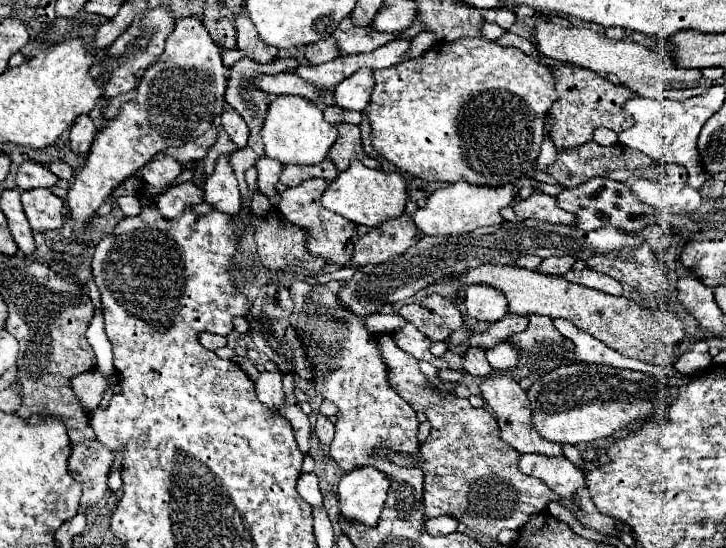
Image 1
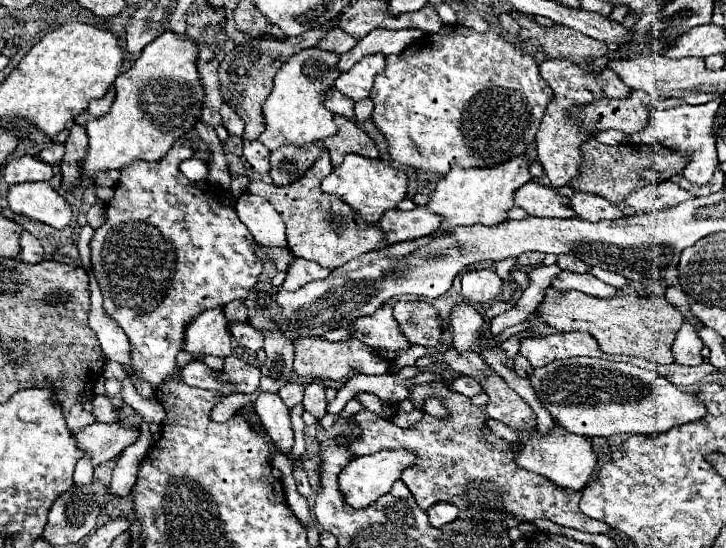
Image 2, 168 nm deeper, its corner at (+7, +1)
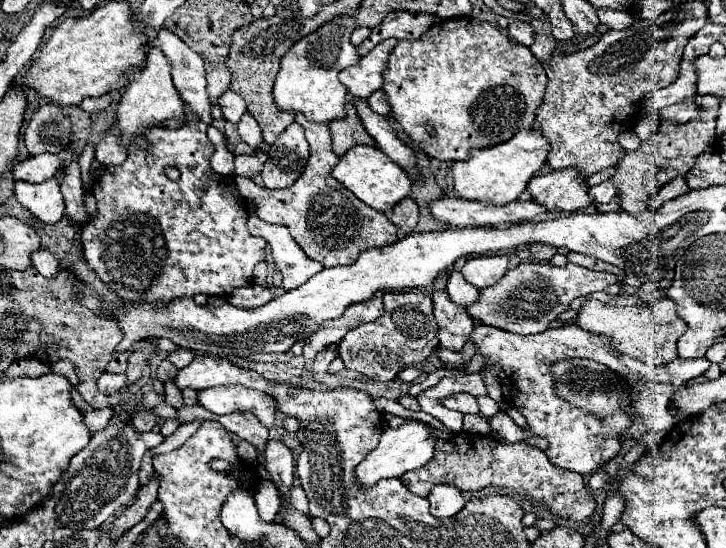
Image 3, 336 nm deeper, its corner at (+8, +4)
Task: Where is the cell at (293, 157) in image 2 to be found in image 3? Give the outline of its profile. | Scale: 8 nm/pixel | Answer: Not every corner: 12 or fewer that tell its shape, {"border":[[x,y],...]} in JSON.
{"border":[[293,122],[269,148],[263,184],[291,186],[305,170],[309,144]]}

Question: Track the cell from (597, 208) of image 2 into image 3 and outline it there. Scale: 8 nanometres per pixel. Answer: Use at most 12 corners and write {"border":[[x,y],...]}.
{"border":[[611,180],[589,188],[595,202],[611,202],[617,188]]}

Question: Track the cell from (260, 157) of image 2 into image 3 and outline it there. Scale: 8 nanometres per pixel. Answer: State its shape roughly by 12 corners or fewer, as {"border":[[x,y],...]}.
{"border":[[249,112],[241,116],[239,136],[253,150],[263,144],[261,128]]}

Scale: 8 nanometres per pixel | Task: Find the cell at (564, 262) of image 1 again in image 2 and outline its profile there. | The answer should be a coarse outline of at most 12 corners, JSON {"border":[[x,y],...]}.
{"border":[[558,255],[560,269],[588,273],[584,261],[574,255]]}

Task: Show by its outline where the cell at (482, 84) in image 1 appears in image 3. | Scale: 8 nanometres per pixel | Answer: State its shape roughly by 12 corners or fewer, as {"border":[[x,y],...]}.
{"border":[[473,16],[399,40],[383,92],[467,160],[531,128],[547,74]]}

